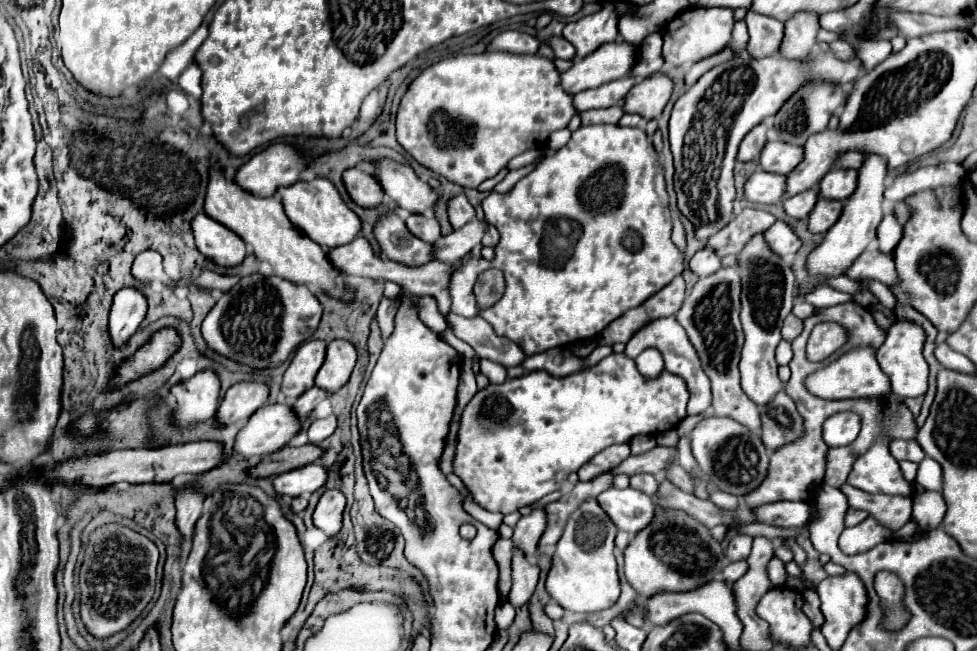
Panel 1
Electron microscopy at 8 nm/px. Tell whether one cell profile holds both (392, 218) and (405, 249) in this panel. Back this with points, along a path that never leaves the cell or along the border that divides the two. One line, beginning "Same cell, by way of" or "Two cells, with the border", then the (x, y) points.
Same cell, by way of (402, 234)

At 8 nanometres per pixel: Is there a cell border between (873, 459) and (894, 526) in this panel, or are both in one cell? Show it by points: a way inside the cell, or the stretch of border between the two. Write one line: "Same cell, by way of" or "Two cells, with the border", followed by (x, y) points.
Two cells, with the border (847, 483), (870, 494), (912, 498)

